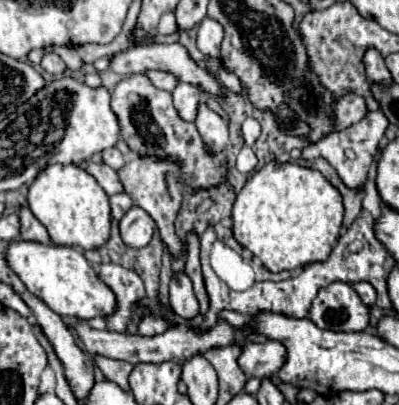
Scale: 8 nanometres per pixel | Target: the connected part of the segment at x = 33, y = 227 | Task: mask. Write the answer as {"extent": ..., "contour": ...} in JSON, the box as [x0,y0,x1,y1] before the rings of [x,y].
{"extent":[16,207,50,245],"contour":[[[20,207],[16,213],[20,217],[20,235],[22,235],[24,241],[36,241],[36,243],[42,243],[42,245],[50,243],[50,237],[46,233],[46,229],[32,215],[32,211],[28,207]]]}

